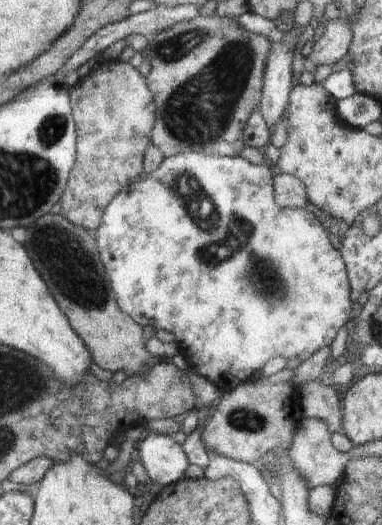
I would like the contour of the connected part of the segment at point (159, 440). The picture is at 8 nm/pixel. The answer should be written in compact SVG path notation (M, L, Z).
M151 433L143 442L136 444L142 466L150 480L163 488L185 478L189 460L181 445L169 436Z

